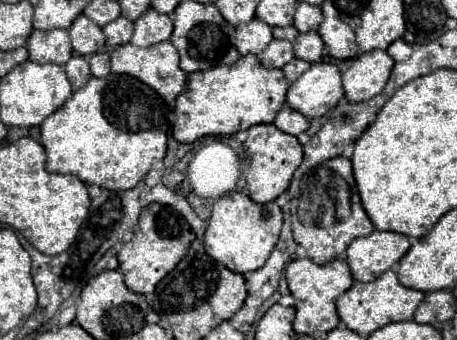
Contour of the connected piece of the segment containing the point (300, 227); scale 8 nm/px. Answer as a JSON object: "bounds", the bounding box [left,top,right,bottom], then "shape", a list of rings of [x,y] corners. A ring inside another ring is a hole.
{"bounds":[290,156,374,264],"shape":[[[342,156],[326,160],[304,174],[300,190],[290,202],[290,210],[294,240],[316,264],[326,264],[328,260],[344,254],[354,238],[366,236],[374,230],[356,190],[352,164]]]}

